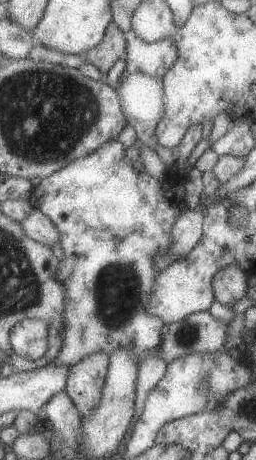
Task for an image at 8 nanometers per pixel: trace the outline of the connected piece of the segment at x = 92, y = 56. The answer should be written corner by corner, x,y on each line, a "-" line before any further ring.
113,23
107,31
103,44
89,51
85,55
85,59
96,69
107,74
122,58
126,58
128,55
127,47
123,31

